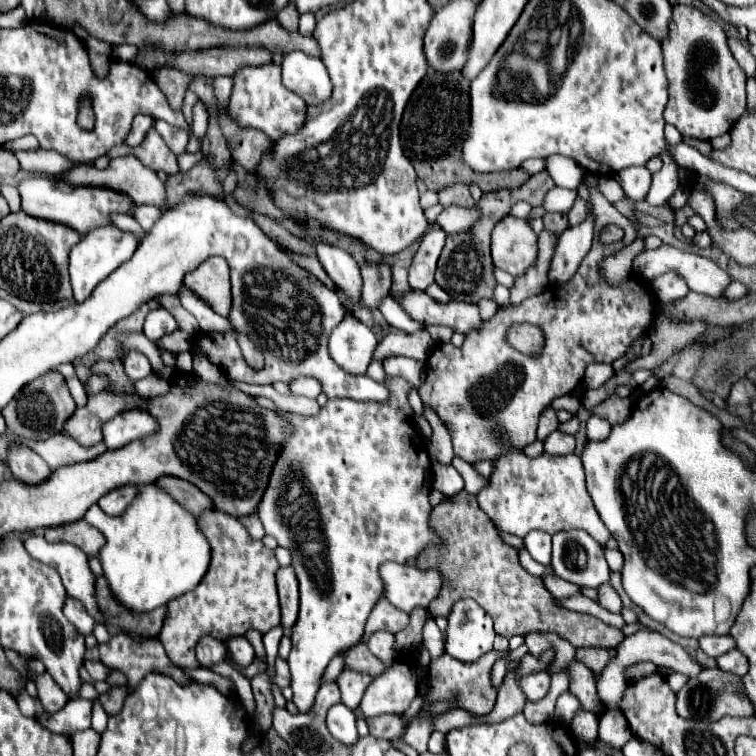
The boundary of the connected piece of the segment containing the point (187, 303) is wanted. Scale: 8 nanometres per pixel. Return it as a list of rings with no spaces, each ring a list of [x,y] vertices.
[[[186,285],[180,287],[180,301],[198,319],[202,333],[210,333],[210,331],[226,331],[226,333],[232,333],[230,321],[226,317],[218,315],[216,311],[212,311],[198,295],[192,295]]]

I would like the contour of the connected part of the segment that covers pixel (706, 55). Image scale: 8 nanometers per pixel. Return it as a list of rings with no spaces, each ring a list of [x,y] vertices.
[[[676,5],[670,39],[662,43],[662,55],[668,79],[666,123],[674,125],[684,137],[702,141],[728,133],[746,111],[746,73],[732,57],[724,29],[696,7]]]

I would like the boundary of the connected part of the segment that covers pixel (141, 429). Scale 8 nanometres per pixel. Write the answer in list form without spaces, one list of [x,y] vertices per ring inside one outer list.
[[[128,409],[102,425],[102,441],[106,449],[114,451],[132,443],[134,439],[148,437],[150,433],[154,433],[156,427],[158,423],[154,421],[154,417],[150,417],[148,411]]]

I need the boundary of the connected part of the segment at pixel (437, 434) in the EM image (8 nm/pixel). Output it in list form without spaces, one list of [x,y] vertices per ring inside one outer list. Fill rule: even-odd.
[[[424,409],[424,417],[432,425],[432,439],[430,439],[430,447],[428,447],[430,461],[450,465],[454,459],[454,451],[452,451],[452,441],[450,441],[448,429],[442,425],[442,421],[436,413],[430,413],[428,409]]]

